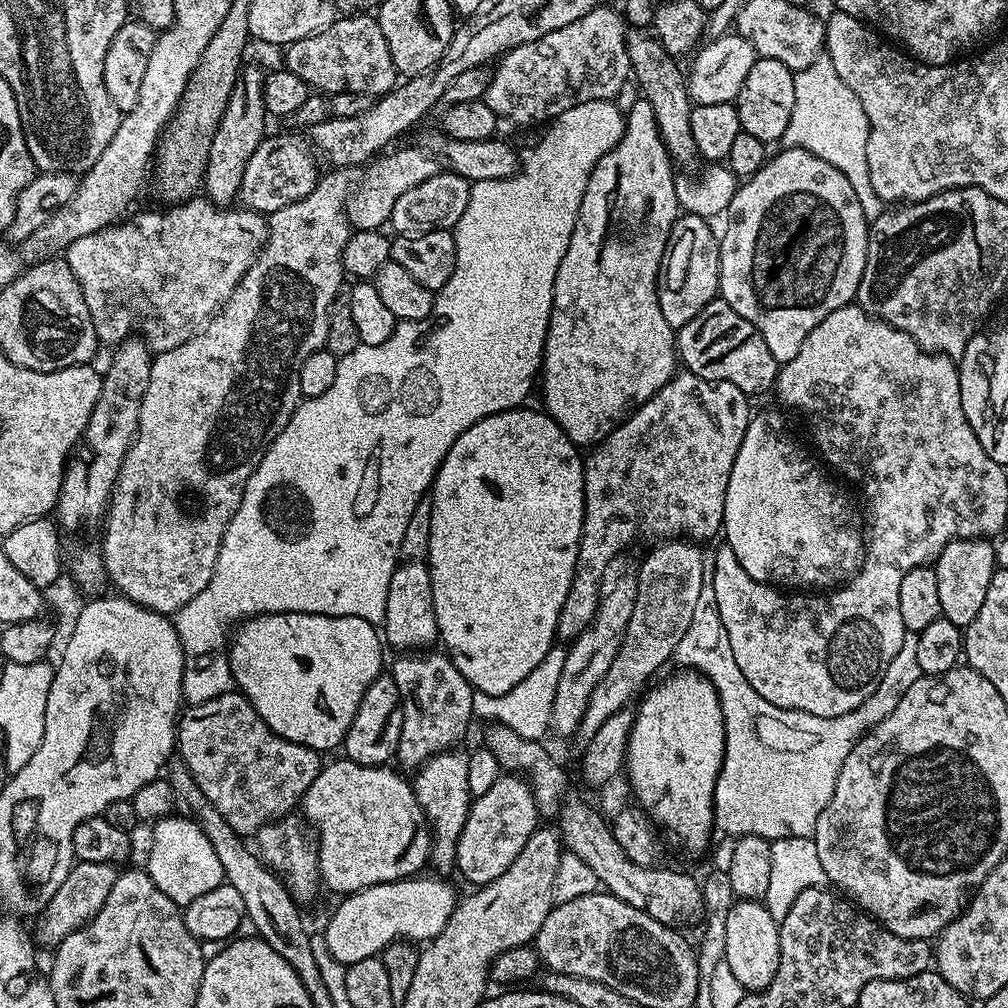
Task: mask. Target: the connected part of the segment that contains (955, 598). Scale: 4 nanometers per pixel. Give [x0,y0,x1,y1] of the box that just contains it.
[934,538,998,630]

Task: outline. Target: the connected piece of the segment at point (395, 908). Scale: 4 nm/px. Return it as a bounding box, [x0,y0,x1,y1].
[322,874,457,966]

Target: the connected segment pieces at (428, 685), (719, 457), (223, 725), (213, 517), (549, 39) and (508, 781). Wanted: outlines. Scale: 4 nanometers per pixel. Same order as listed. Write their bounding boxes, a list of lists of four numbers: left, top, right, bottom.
[[390,650,474,770],[557,370,750,642],[178,690,322,838],[102,168,354,617],[483,6,630,128],[455,774,538,886]]

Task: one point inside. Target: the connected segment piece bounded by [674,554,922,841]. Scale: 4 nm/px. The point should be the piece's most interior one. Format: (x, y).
(780, 766)

